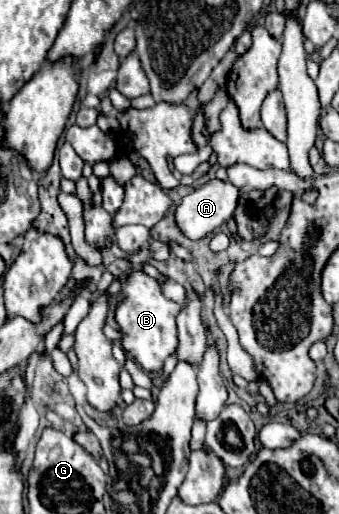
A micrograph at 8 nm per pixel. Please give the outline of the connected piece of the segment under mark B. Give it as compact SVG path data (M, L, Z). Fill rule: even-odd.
M132 269L120 275L122 277L122 291L126 293L126 301L116 307L116 321L120 329L124 331L124 351L136 359L136 363L144 371L160 371L166 357L176 351L178 339L176 339L176 315L182 309L178 303L166 299L158 287L158 281L148 277L146 273ZM130 275L128 281L124 277Z

